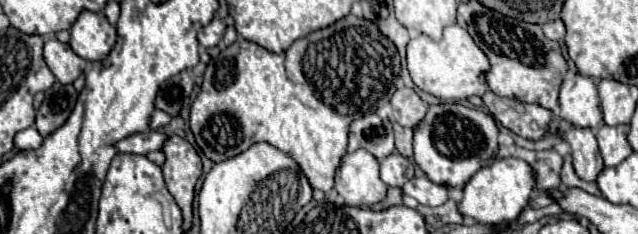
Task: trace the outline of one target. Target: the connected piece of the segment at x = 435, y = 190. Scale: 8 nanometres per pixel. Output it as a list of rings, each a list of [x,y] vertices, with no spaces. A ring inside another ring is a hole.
[[[414,177],[402,189],[406,195],[414,197],[418,203],[428,207],[438,207],[444,201],[448,201],[448,191],[450,191],[450,187],[432,183],[428,177]]]

